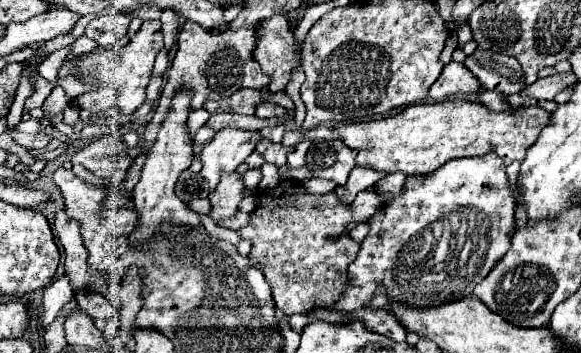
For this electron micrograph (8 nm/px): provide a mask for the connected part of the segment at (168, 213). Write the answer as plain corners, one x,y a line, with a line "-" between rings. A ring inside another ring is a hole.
179,89
175,97
171,99
171,107
167,117
161,123
159,135
153,143
153,147
147,153
145,165
141,169
141,179
133,189
133,203
135,211
139,213
139,227
131,235
133,247
141,245
149,237
153,237
159,231
159,225
163,221
179,221
179,223
189,223
189,225
201,225
199,215
191,211
177,195
175,195
175,183
179,175
189,169
193,163
193,141
189,135
187,127
187,115
189,115
189,105
191,105
191,89

